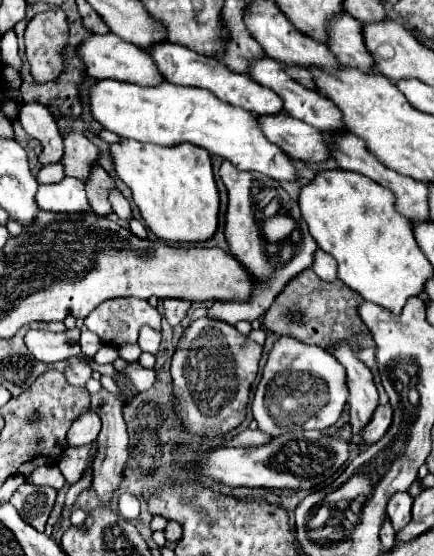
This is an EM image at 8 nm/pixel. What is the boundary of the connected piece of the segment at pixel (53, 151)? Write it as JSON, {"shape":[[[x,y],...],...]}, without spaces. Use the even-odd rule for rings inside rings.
{"shape":[[[39,102],[23,104],[21,114],[19,114],[19,122],[31,138],[37,138],[41,142],[43,150],[37,156],[41,166],[47,166],[51,162],[61,160],[61,156],[63,156],[63,138],[57,130],[57,124],[51,118],[47,106],[43,106]]]}

